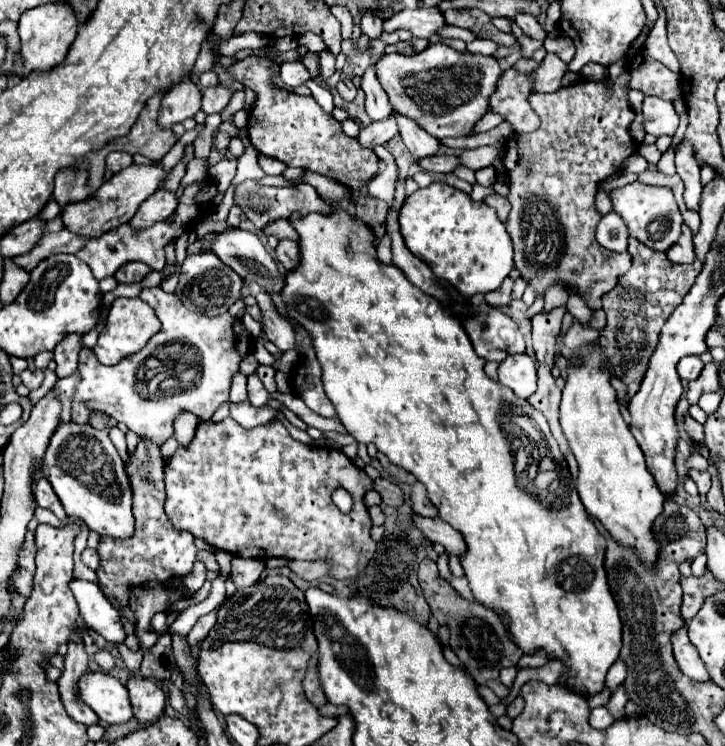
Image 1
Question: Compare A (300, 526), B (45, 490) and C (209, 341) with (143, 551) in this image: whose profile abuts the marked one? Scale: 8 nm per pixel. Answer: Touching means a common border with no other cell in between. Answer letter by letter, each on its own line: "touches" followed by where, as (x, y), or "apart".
A: touches (164, 507)
B: apart
C: touches (151, 440)

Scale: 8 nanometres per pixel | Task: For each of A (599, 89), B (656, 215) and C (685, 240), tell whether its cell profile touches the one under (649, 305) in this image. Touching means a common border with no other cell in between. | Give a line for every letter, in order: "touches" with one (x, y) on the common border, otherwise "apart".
A: touches (618, 280)
B: touches (645, 245)
C: touches (676, 264)

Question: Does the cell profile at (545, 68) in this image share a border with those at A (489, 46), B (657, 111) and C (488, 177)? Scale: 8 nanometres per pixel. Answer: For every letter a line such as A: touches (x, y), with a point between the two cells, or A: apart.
A: apart
B: apart
C: apart

